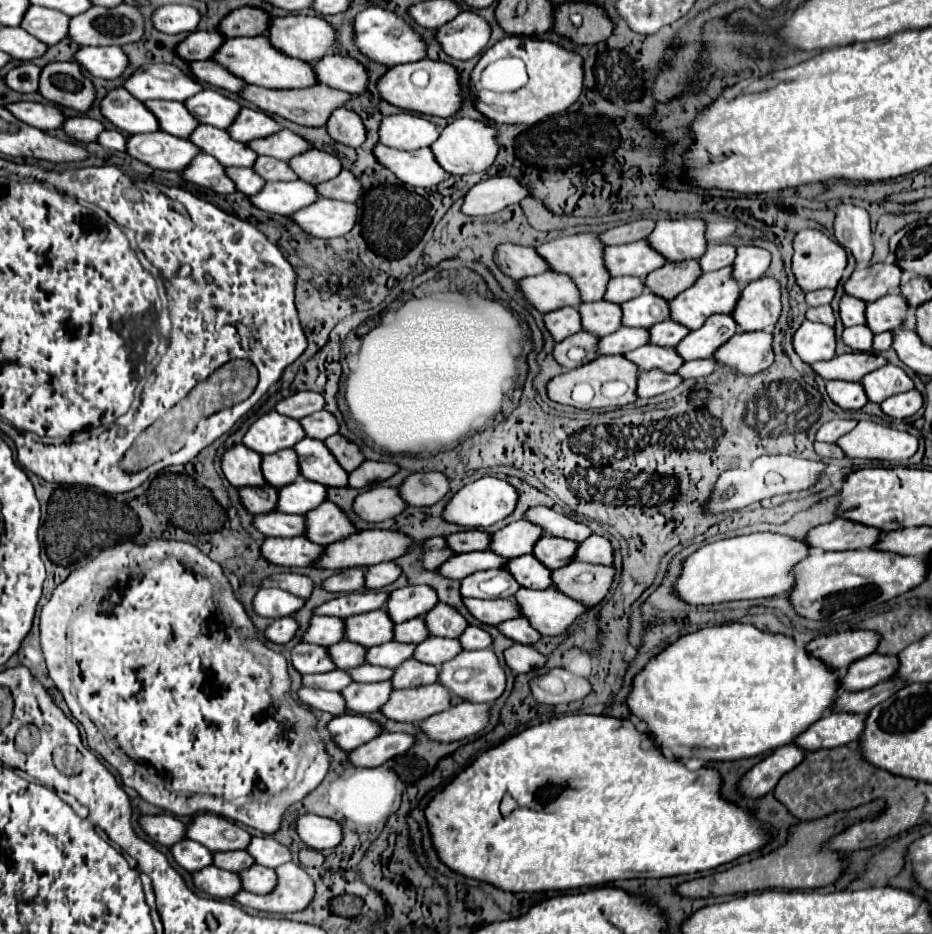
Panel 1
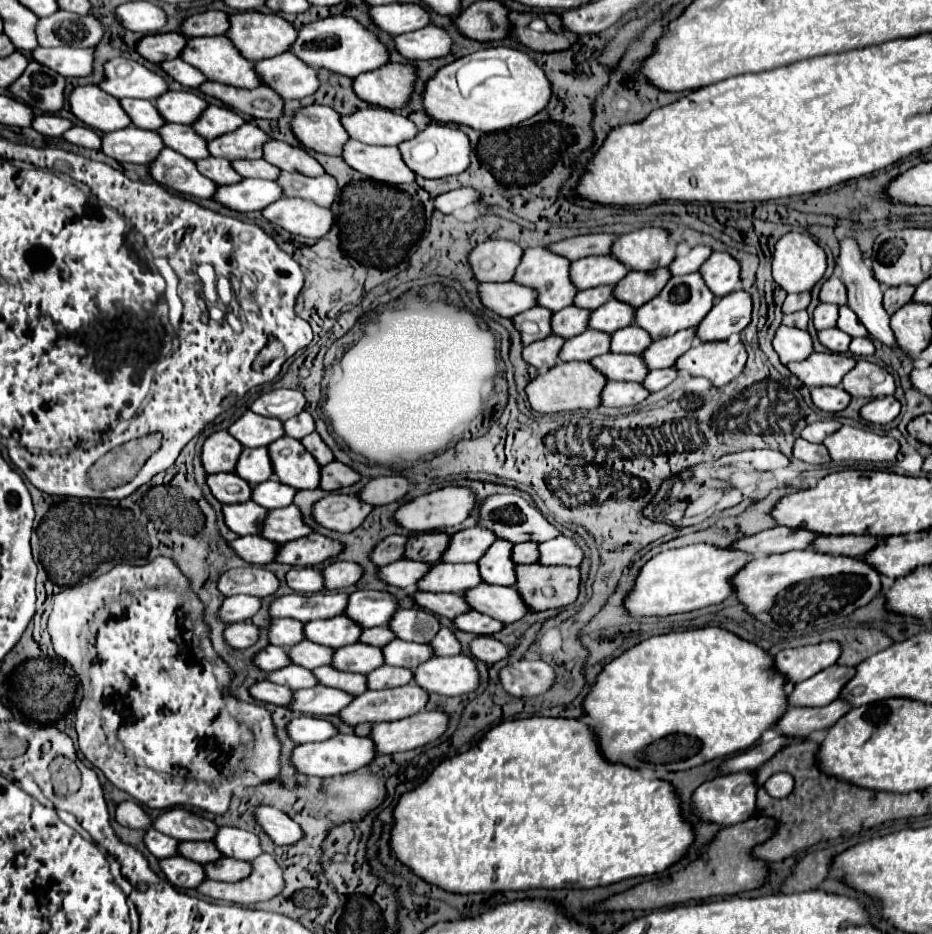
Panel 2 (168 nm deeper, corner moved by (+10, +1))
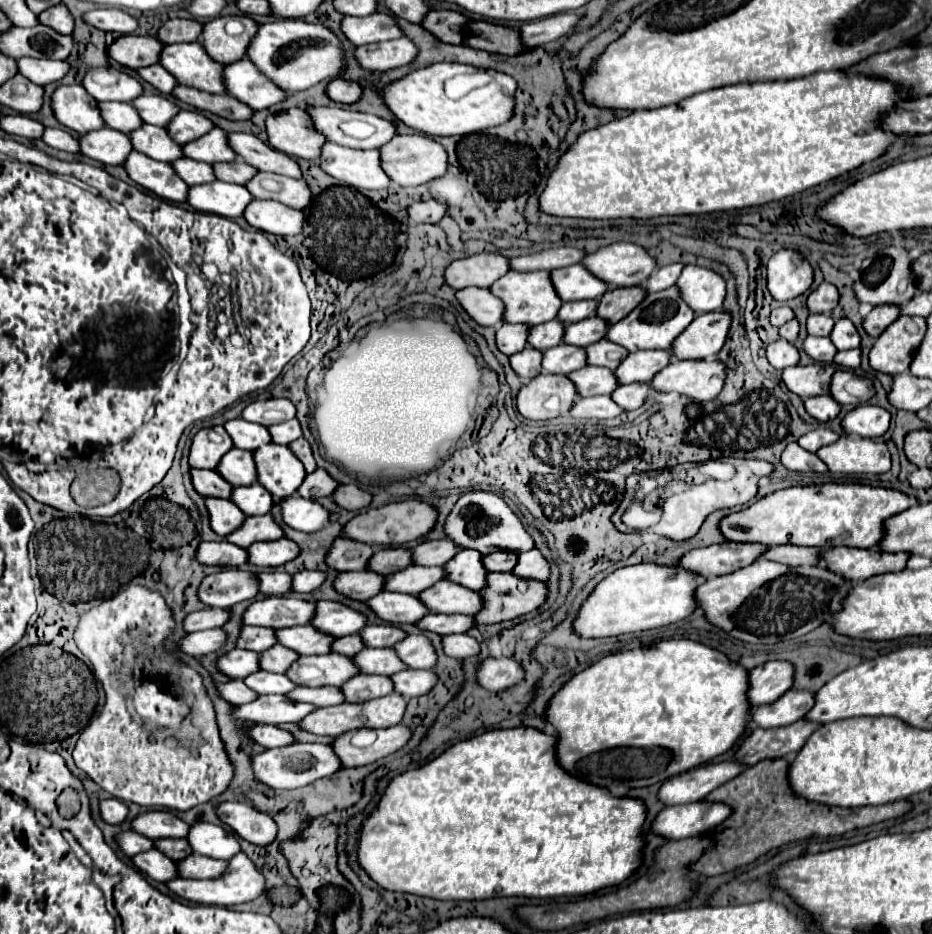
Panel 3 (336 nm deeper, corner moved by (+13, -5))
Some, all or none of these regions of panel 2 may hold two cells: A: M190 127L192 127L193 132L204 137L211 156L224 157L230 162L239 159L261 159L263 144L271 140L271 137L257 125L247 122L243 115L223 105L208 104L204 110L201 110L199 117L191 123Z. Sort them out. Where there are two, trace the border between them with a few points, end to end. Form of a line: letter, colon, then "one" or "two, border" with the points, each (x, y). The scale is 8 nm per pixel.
A: two, border (246, 122), (228, 132), (211, 138), (207, 142)

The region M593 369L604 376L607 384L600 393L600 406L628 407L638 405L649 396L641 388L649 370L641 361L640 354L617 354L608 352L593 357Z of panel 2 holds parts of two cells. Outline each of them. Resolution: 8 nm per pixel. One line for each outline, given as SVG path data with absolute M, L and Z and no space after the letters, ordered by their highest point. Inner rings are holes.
M608 352L593 357L593 369L604 376L606 382L638 382L641 383L649 373L641 361L640 354L617 354Z
M607 382L600 393L600 406L628 407L638 405L649 396L638 382Z

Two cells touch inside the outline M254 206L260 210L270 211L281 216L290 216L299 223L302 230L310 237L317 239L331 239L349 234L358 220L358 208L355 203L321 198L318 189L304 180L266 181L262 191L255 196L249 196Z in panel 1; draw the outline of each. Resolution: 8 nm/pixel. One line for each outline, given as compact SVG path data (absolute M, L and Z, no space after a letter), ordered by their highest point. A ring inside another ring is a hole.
M304 180L266 181L262 191L249 196L254 206L281 216L292 216L321 198L318 189Z
M318 198L314 205L306 206L292 214L291 218L312 238L339 238L354 228L358 220L358 208L352 202Z

